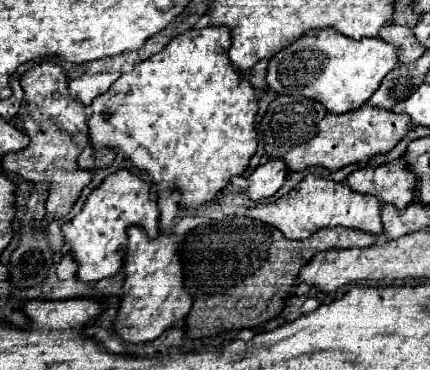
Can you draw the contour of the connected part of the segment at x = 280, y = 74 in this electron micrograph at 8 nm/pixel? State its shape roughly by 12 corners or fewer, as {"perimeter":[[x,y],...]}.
{"perimeter":[[304,33],[266,83],[332,113],[362,107],[398,63],[380,37]]}

